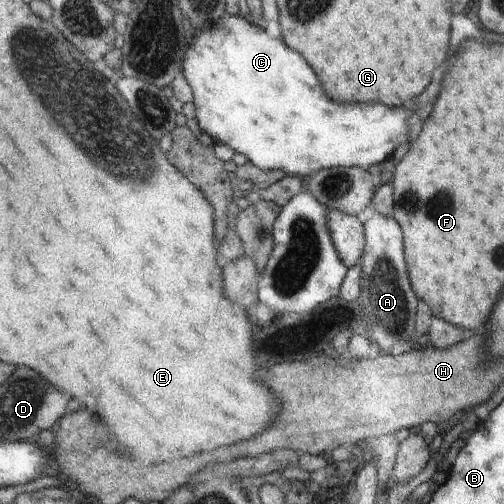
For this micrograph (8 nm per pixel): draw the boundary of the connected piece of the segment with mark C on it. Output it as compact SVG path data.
M225 15L224 18L214 22L213 24L206 24L202 30L194 32L193 39L188 42L188 56L182 62L181 73L186 77L188 86L192 89L193 100L196 119L198 127L202 132L208 134L215 143L226 144L235 152L244 154L246 158L255 164L258 168L268 170L284 171L288 175L298 176L301 179L307 178L309 175L314 175L322 169L329 169L332 167L362 167L368 168L373 164L378 164L382 160L386 160L388 156L392 156L394 148L400 146L400 142L404 142L408 138L408 130L410 126L418 120L418 114L410 114L404 108L388 108L382 104L338 104L334 100L330 100L324 90L322 84L318 82L314 70L310 68L310 64L304 60L302 54L290 50L282 40L272 40L270 36L266 36L264 30L260 30L258 26L248 28L245 18L240 18L240 15Z

